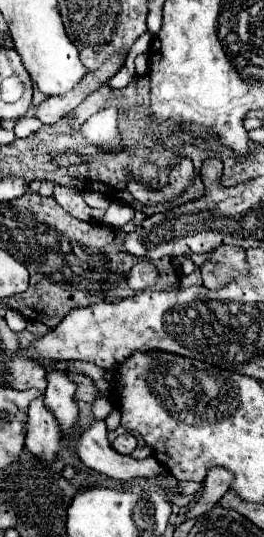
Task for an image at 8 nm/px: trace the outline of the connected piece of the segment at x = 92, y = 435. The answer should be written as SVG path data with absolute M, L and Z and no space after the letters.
M94 419L78 437L74 453L80 461L94 471L100 471L112 479L132 479L132 477L152 477L164 467L154 457L136 461L132 457L124 457L114 451L106 439L106 423L102 419Z

